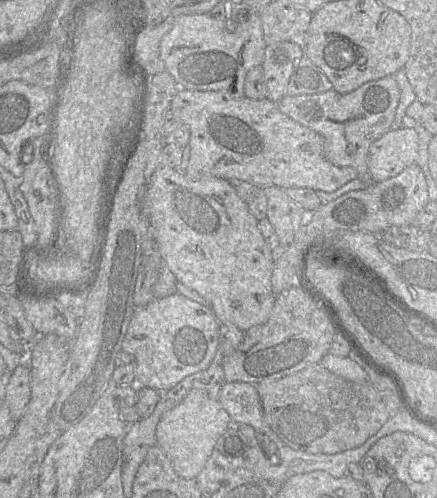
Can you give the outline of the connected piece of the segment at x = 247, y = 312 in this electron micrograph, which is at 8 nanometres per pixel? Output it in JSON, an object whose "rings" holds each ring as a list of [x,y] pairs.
{"rings":[[[159,165],[152,174],[143,192],[142,212],[147,216],[150,222],[154,241],[166,267],[175,276],[177,282],[197,292],[209,303],[209,308],[214,313],[220,325],[232,325],[246,332],[251,327],[264,324],[268,320],[276,299],[271,287],[271,275],[274,267],[272,249],[263,239],[258,226],[259,222],[250,213],[248,204],[239,197],[227,180],[213,176],[200,177],[200,179],[188,179],[185,175],[179,174],[173,168]]]}

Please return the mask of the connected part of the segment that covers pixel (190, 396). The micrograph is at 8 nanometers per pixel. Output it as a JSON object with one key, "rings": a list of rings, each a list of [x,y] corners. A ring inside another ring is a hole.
{"rings":[[[191,390],[179,404],[165,412],[156,426],[156,443],[170,460],[175,473],[193,479],[215,450],[218,438],[231,426],[229,415],[220,403],[202,390]]]}

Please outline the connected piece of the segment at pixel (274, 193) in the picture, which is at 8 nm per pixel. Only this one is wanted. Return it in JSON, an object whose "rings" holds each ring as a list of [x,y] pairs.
{"rings":[[[277,186],[261,187],[267,198],[267,219],[273,226],[281,247],[288,247],[301,226],[305,212],[292,201],[284,189]]]}

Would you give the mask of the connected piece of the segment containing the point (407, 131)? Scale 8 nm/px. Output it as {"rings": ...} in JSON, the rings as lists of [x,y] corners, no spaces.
{"rings":[[[414,127],[390,129],[375,140],[368,149],[367,166],[374,183],[397,176],[406,167],[415,164],[418,156],[418,134]]]}

